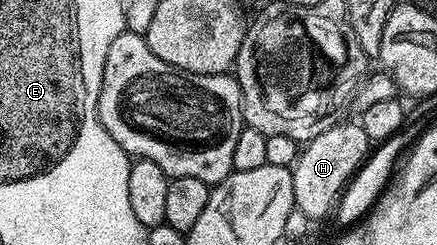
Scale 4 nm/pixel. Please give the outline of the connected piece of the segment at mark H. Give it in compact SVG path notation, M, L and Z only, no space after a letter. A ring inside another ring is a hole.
M358 122L337 123L328 127L300 150L299 158L293 164L291 176L295 205L307 211L307 215L325 215L328 209L339 203L344 188L368 155L369 141L365 137L365 129Z

